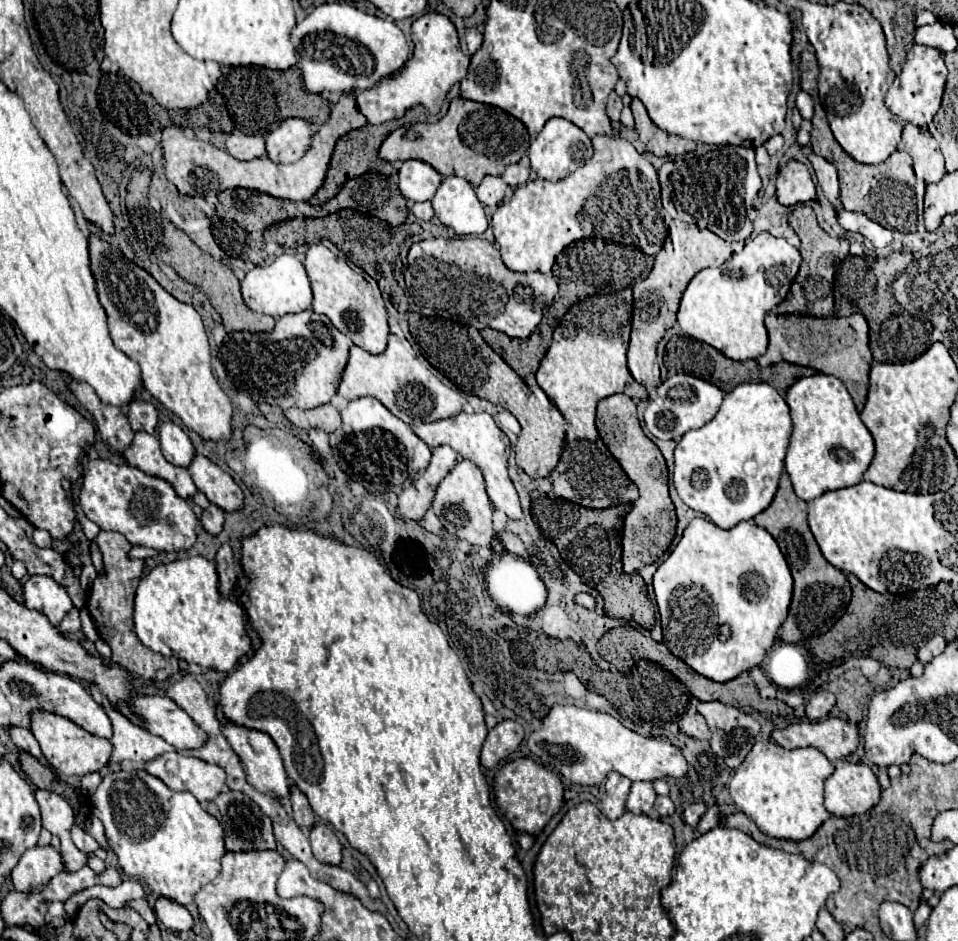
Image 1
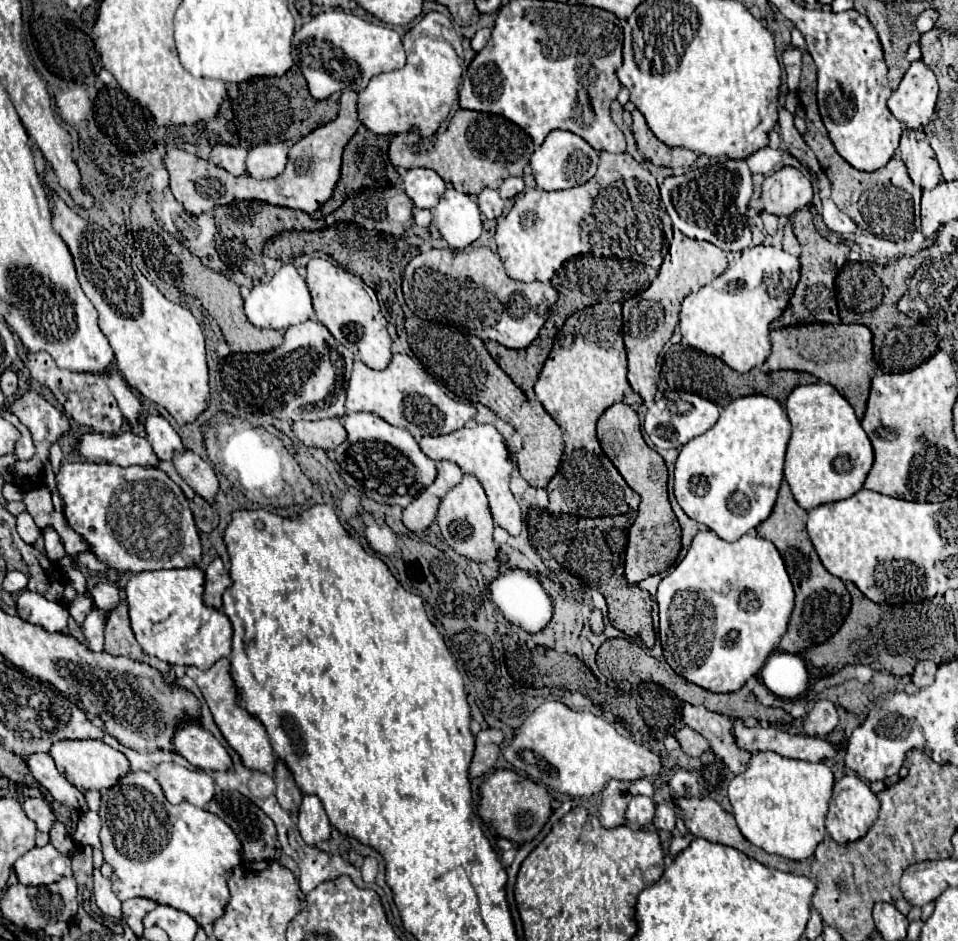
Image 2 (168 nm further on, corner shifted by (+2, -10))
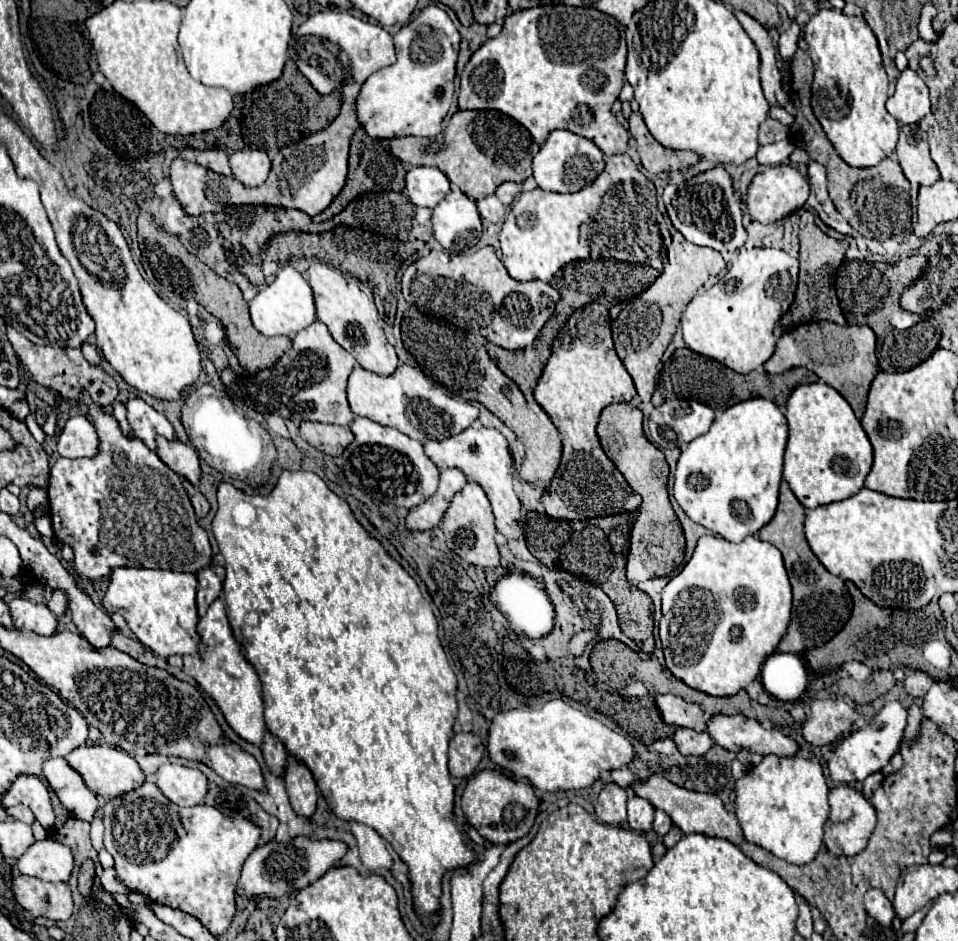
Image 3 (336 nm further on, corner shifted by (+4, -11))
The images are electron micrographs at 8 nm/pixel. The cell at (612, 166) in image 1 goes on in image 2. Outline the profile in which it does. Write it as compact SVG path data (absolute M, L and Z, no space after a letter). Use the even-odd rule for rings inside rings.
M602 152L598 172L586 184L558 192L546 192L540 188L524 190L516 196L512 210L504 218L498 218L496 244L506 274L524 282L550 282L554 272L566 260L592 250L592 244L588 238L584 238L582 232L588 216L594 216L598 224L602 220L602 226L608 226L608 256L636 260L656 270L660 268L664 236L667 241L671 241L673 234L662 232L660 192L656 178L626 152ZM632 204L652 204L652 222L648 212L636 212ZM654 216L658 216L658 224L654 224Z

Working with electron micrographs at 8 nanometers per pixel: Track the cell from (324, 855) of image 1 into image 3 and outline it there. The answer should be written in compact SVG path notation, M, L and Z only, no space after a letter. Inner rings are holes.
M288 757L288 767L286 767L286 793L290 797L290 805L296 811L298 817L312 819L316 811L316 801L318 801L318 789L312 773L308 767L300 765L292 757Z

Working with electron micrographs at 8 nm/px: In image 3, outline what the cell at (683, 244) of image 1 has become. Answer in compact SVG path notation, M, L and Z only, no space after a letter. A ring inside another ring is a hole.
M674 232L670 239L670 247L664 261L664 271L660 277L638 297L632 301L622 301L610 307L612 317L612 337L622 359L626 371L634 379L636 391L642 403L650 403L656 381L662 369L662 353L666 351L672 335L680 323L680 317L688 305L688 301L696 295L696 291L708 281L710 273L718 275L726 267L722 255L710 247L698 247L688 243L682 234Z

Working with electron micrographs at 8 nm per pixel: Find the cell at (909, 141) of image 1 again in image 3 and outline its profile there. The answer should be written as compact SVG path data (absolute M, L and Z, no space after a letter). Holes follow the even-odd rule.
M902 125L896 157L906 179L914 187L930 187L940 179L938 167L928 153L928 141L918 125Z

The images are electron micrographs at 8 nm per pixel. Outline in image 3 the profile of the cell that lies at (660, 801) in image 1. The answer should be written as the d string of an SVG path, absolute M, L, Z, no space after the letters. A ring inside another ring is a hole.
M656 809L656 819L654 819L654 831L656 831L658 835L666 835L670 827L672 827L672 819L668 817L668 813L664 813L662 809Z

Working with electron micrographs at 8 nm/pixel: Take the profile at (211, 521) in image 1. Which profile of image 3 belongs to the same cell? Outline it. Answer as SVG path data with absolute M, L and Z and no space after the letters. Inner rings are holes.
M186 481L184 487L186 487L186 493L188 493L188 497L190 497L190 501L192 501L194 509L196 509L196 517L198 519L204 519L208 515L208 511L210 511L210 503L206 501L206 497L192 483Z

